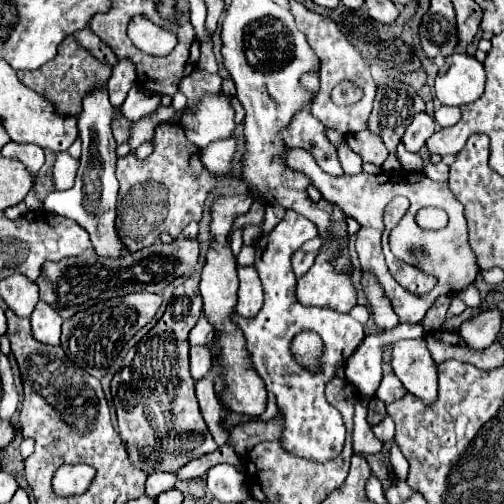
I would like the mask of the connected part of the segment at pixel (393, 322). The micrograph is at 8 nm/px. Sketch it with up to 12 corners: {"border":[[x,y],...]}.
{"border":[[362,275],[364,293],[380,329],[394,329],[398,317],[372,275]]}

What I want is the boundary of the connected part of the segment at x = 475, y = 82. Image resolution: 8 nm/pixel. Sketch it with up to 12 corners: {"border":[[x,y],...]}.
{"border":[[466,51],[446,57],[436,75],[442,105],[484,93],[484,67]]}

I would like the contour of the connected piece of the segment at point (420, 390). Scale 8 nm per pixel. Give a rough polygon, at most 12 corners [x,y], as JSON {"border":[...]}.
{"border":[[424,337],[396,341],[390,365],[410,393],[436,399]]}

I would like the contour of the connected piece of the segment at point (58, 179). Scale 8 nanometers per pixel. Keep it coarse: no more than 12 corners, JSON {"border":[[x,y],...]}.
{"border":[[66,151],[56,153],[56,189],[70,189],[78,171],[78,159]]}

